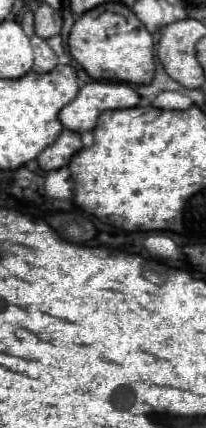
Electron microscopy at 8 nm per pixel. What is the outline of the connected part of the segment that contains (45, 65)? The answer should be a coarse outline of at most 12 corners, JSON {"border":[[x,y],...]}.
{"border":[[32,36],[34,72],[54,70],[58,56],[38,36]]}

